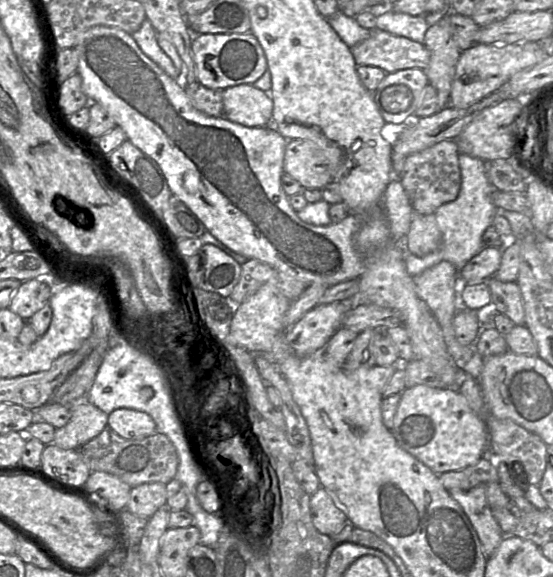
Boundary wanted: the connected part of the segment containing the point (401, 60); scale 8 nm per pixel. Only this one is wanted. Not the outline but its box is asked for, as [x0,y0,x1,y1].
[350,29,430,73]

